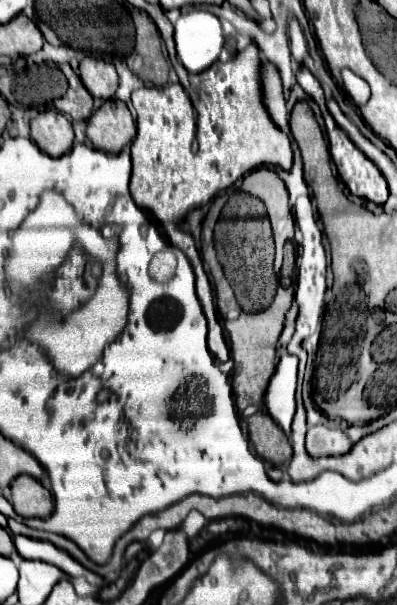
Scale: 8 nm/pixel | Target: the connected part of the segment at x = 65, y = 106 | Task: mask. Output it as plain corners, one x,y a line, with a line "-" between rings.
68,63
62,69
68,77
68,93
54,101
54,109
70,115
72,121
86,121
92,115
92,97
86,93
80,77
70,69

